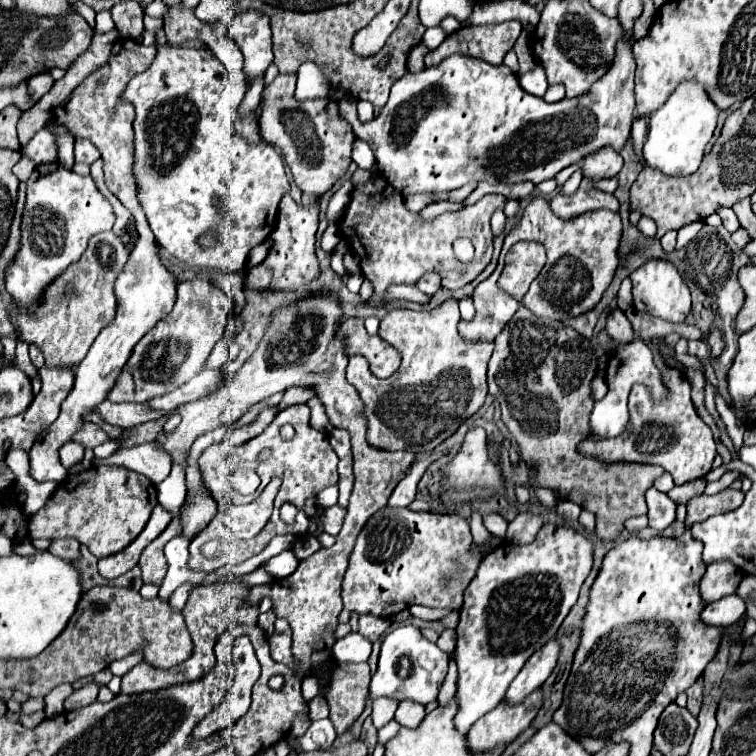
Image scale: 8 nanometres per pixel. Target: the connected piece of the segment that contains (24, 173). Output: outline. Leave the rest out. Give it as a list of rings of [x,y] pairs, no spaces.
[[[20,151],[22,153],[22,159],[14,165],[14,175],[20,179],[20,181],[26,181],[28,177],[30,177],[30,173],[34,171],[34,167],[36,167],[36,163],[34,161],[28,161],[28,157],[24,157],[24,151]]]

